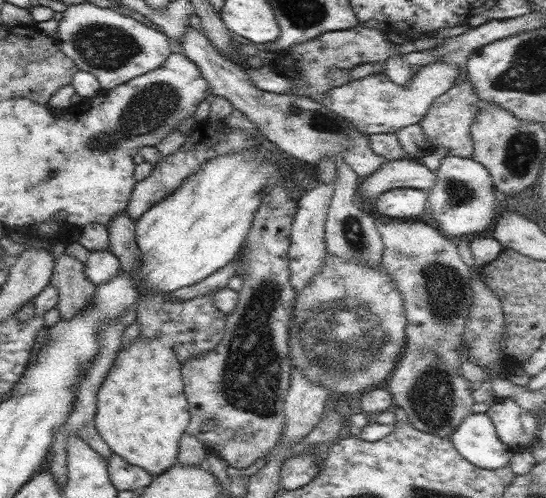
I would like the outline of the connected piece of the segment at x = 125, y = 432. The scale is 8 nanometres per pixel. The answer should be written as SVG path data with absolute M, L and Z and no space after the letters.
M138 336L134 343L118 349L114 363L98 388L97 412L93 420L97 432L112 453L120 455L128 464L138 466L152 476L159 476L176 464L179 441L185 434L191 415L183 389L180 361L166 336L148 339Z

